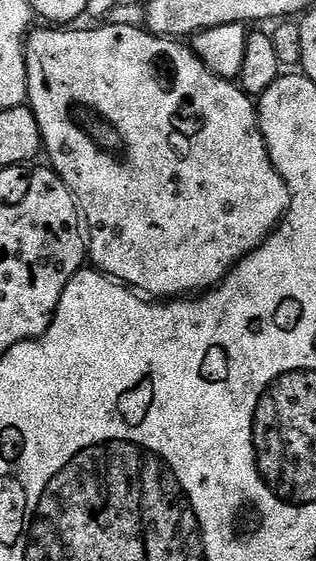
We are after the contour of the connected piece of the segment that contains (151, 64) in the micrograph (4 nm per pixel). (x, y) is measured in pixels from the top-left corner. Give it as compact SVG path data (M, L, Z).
M108 22L102 23L100 26L89 26L93 28L77 28L81 26L73 26L68 30L61 26L41 27L45 28L40 28L40 26L34 27L25 37L25 65L27 66L27 90L29 91L27 104L28 107L33 109L35 122L39 122L43 152L46 157L49 155L50 161L48 160L48 163L51 165L53 171L59 174L59 178L63 178L67 190L71 190L71 194L77 199L77 207L81 209L84 223L87 225L87 256L91 261L92 267L96 269L96 271L103 272L106 276L136 290L138 293L148 294L153 298L185 298L190 294L200 294L208 289L217 287L217 285L221 283L222 278L224 278L244 256L254 252L254 250L276 230L278 224L280 224L281 220L284 218L285 212L289 209L289 191L281 177L280 167L273 164L269 157L269 151L267 150L265 139L261 133L261 127L257 121L256 103L242 90L240 83L232 80L224 80L216 76L197 56L192 47L185 45L184 48L184 46L181 45L184 43L178 42L173 38L154 36L152 32L146 30L144 27L135 24L111 24Z

